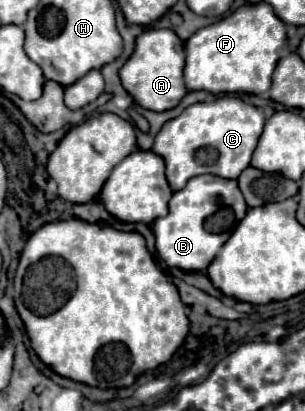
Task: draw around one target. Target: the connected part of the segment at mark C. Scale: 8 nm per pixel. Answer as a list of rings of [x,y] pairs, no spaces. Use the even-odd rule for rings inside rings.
[[[223,96],[213,102],[199,102],[185,108],[159,130],[151,150],[165,160],[167,182],[173,190],[181,190],[189,178],[199,174],[237,180],[251,162],[263,126],[265,116],[257,106],[247,104],[237,96]]]

